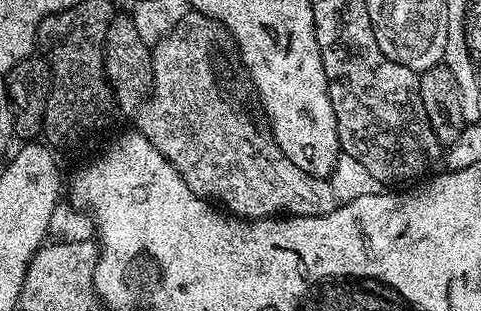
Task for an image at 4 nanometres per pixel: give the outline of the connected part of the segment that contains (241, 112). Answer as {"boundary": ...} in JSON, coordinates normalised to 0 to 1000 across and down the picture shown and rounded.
{"boundary":[[[416,55],[380,68],[364,109],[331,148],[322,183],[322,257],[328,264],[326,309],[293,363],[291,402],[322,457],[326,489],[364,531],[368,556],[412,633],[466,650],[478,685],[516,707],[574,695],[657,701],[696,675],[701,653],[686,582],[626,553],[626,540],[584,489],[563,431],[563,395],[534,325],[522,248],[505,212],[497,145],[482,141],[455,84]]]}

